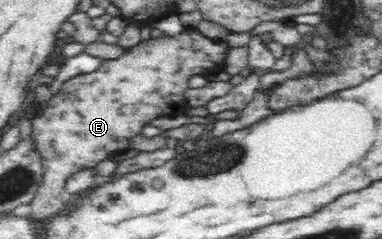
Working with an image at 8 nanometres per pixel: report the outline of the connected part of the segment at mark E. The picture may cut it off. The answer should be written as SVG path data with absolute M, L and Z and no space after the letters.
M196 27L184 29L177 37L164 35L159 39L141 40L127 50L126 55L118 59L103 60L98 71L84 73L72 77L62 85L62 89L47 101L42 113L31 120L31 136L35 139L37 149L41 153L44 175L34 199L30 203L33 219L46 219L66 203L66 180L80 169L98 165L104 159L111 159L115 154L129 149L133 137L141 133L141 129L150 121L164 114L176 116L180 107L186 107L184 91L192 75L200 75L205 69L224 66L230 45L225 40L214 41L200 35Z

